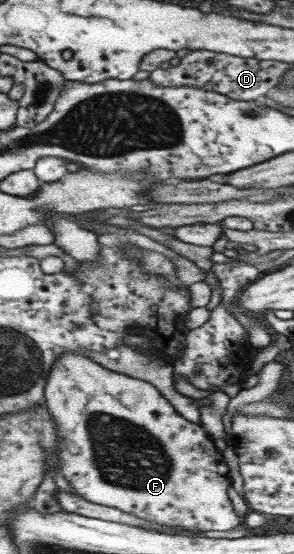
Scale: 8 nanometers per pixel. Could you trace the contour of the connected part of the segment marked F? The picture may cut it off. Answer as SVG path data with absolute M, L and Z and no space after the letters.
M64 353L50 369L46 407L58 429L56 453L58 461L62 459L62 475L84 499L100 506L118 508L151 524L196 532L228 531L240 524L240 516L235 513L227 493L231 477L222 452L214 446L207 431L200 424L182 417L153 383L108 371L86 355Z

